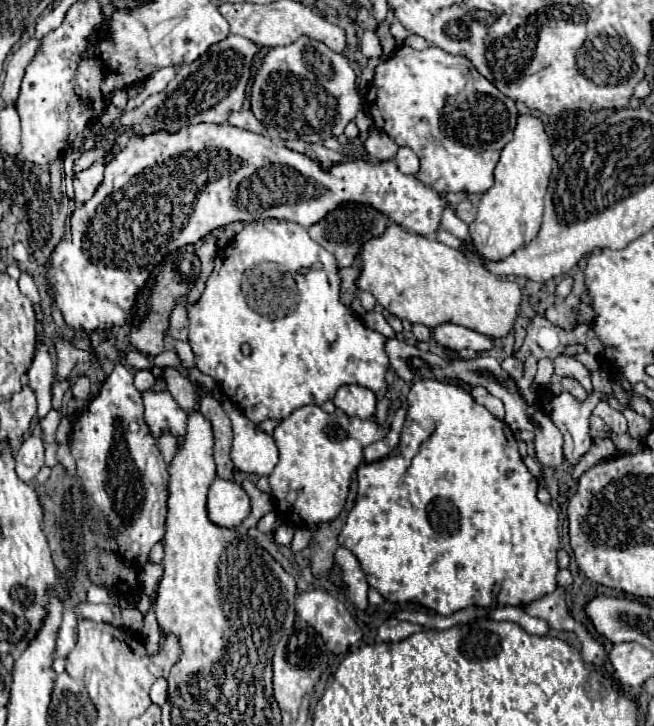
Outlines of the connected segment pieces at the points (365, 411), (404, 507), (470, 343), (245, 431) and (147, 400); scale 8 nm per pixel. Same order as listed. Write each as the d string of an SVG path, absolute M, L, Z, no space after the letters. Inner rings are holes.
M344 385L338 389L334 405L350 417L368 419L376 413L376 395L360 385Z
M438 379L416 381L408 393L408 401L410 409L400 437L400 453L358 467L356 505L338 537L338 543L358 557L368 585L378 589L390 603L418 603L438 615L452 615L470 605L528 605L552 593L556 589L556 553L560 547L558 513L552 505L538 501L538 481L526 469L510 427L478 405L462 387L440 383ZM430 433L442 433L442 437L450 437L458 445L458 453L462 453L458 481L462 485L454 485L454 493L426 493L426 497L410 501L410 493L402 485L402 473L410 469L410 457L418 453L418 445Z
M442 323L442 325L434 327L432 335L442 347L448 347L452 351L460 351L460 349L488 351L492 347L492 339L488 339L468 327L454 325L454 323Z
M222 401L226 415L234 427L232 441L232 463L236 471L252 473L252 475L270 475L278 463L278 447L272 435L260 431L236 405L230 401Z
M148 389L142 393L144 399L144 421L154 439L160 439L164 433L176 437L178 445L186 435L188 413L174 401L170 391L154 391Z

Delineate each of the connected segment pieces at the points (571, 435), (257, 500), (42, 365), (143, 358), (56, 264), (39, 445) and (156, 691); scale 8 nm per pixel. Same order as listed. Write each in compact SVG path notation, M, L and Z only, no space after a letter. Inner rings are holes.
M542 389L544 397L552 397L548 401L550 405L550 419L560 429L564 437L564 457L570 465L576 465L578 459L588 451L590 447L590 435L588 435L588 421L592 415L594 405L598 399L606 399L602 393L590 393L586 401L574 399L570 393L552 395L550 389Z
M244 479L244 481L242 481L242 489L248 493L248 497L250 497L250 505L252 505L252 511L250 511L250 515L242 521L242 525L244 525L246 529L250 529L250 527L256 527L256 523L258 523L268 511L274 509L274 505L272 505L270 495L258 491L256 485L254 485L252 481Z
M38 341L36 345L36 355L34 361L28 369L28 379L30 379L30 387L36 393L36 403L38 403L38 415L44 417L52 405L52 381L54 381L54 363L48 351L48 345L44 341Z
M137 350L129 351L124 358L126 363L136 370L151 369L156 366L148 359L148 356Z
M230 123L210 125L186 125L178 133L150 133L140 137L132 133L124 149L106 161L104 181L90 201L76 207L66 221L66 235L54 247L48 259L46 283L54 289L54 303L60 309L64 321L72 329L110 331L114 325L126 325L132 321L132 309L138 293L146 285L150 273L172 251L192 245L218 227L226 227L234 221L258 221L258 219L284 219L302 227L318 223L328 211L342 203L364 203L386 213L402 227L418 233L432 235L440 227L440 215L448 205L442 195L422 185L414 175L404 175L394 161L370 165L362 157L350 157L348 161L324 171L320 163L310 157L290 151L278 141L266 135L238 129ZM192 185L198 185L196 201L192 203Z
M28 437L16 451L16 475L22 481L32 481L44 465L44 443L40 437Z
M158 679L158 683L152 685L150 689L150 699L156 705L164 705L166 703L166 679Z

